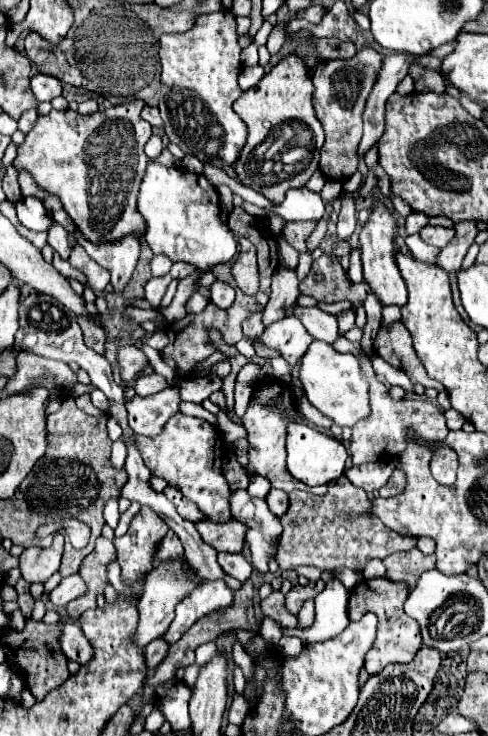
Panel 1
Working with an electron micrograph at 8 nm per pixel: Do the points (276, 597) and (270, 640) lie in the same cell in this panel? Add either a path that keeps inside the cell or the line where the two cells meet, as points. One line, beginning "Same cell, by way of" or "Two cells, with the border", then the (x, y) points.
Two cells, with the border (265, 617), (272, 618), (273, 620), (275, 620), (275, 622), (278, 622), (279, 624), (281, 624), (281, 626), (284, 627)

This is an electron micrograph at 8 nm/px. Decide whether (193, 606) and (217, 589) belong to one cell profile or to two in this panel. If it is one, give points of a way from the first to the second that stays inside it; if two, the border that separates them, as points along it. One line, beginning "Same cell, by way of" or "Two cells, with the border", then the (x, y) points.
Same cell, by way of (207, 593)

